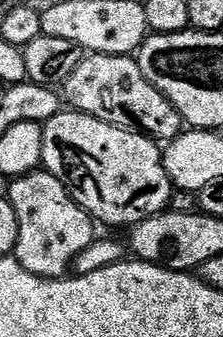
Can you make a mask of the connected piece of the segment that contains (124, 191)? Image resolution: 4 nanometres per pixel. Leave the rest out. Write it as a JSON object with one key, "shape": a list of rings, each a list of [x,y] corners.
{"shape":[[[60,110],[42,124],[41,167],[60,181],[74,203],[99,225],[111,224],[114,228],[126,230],[167,211],[172,186],[163,170],[162,153],[163,149],[151,137],[144,136],[141,132],[115,128],[112,124],[85,116],[83,112]]]}

